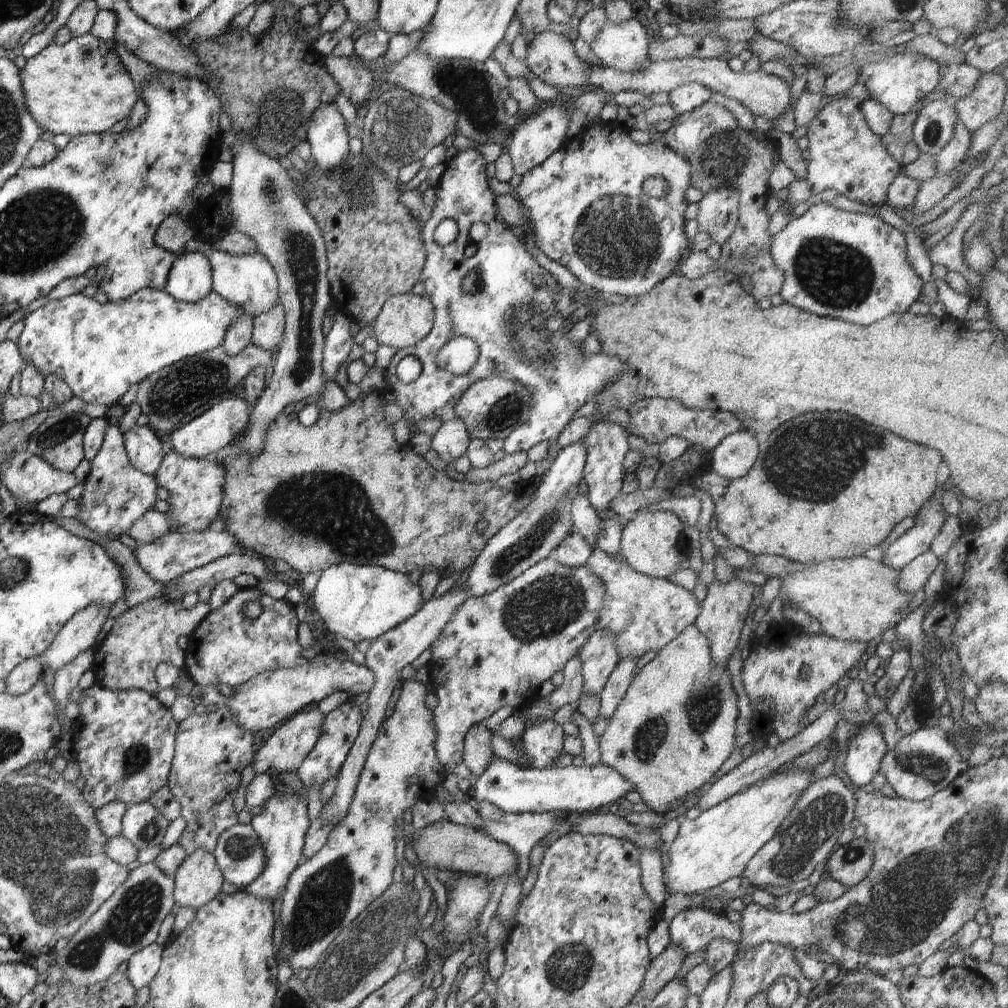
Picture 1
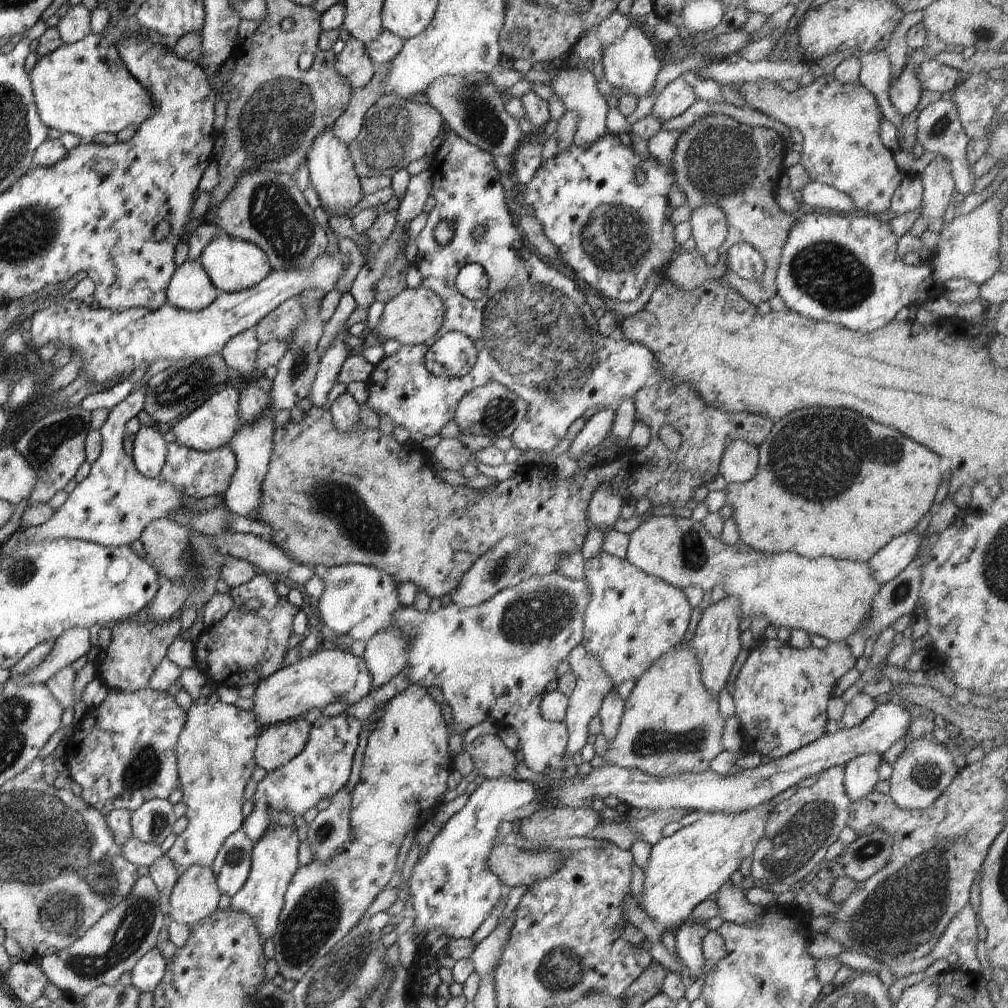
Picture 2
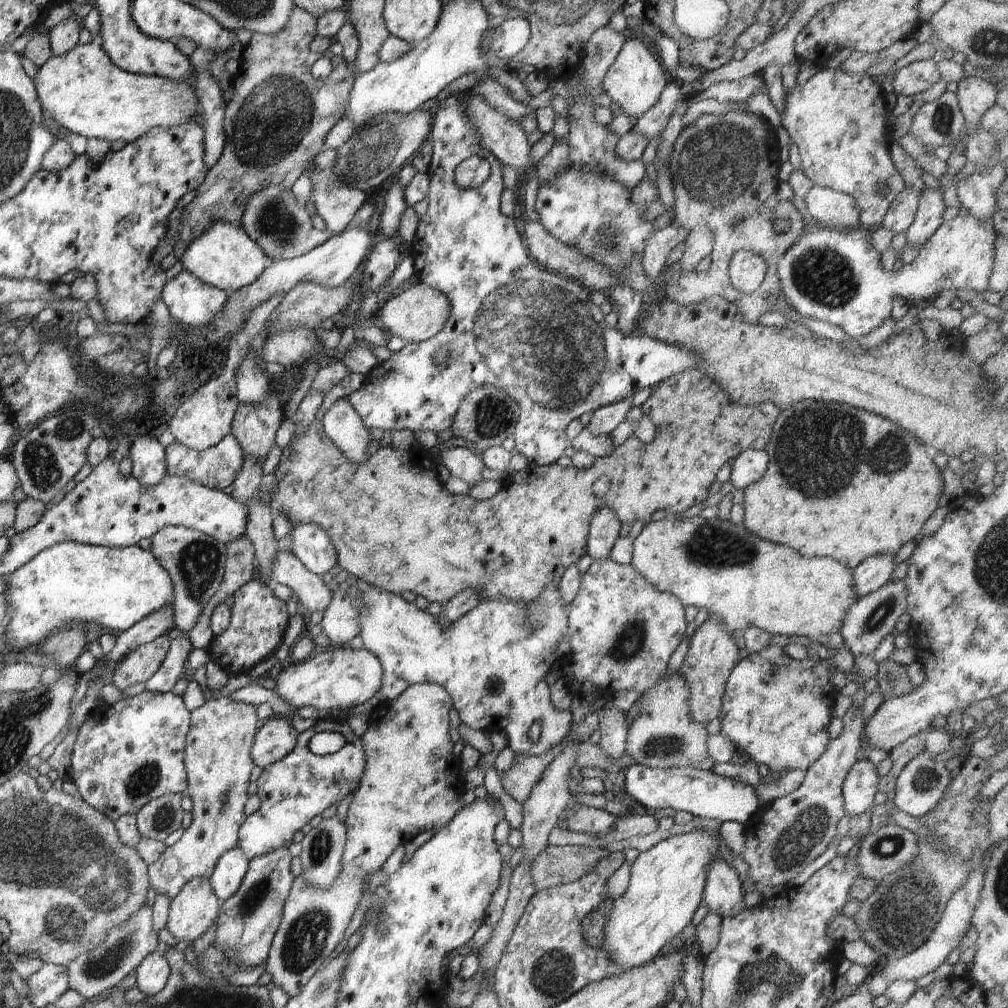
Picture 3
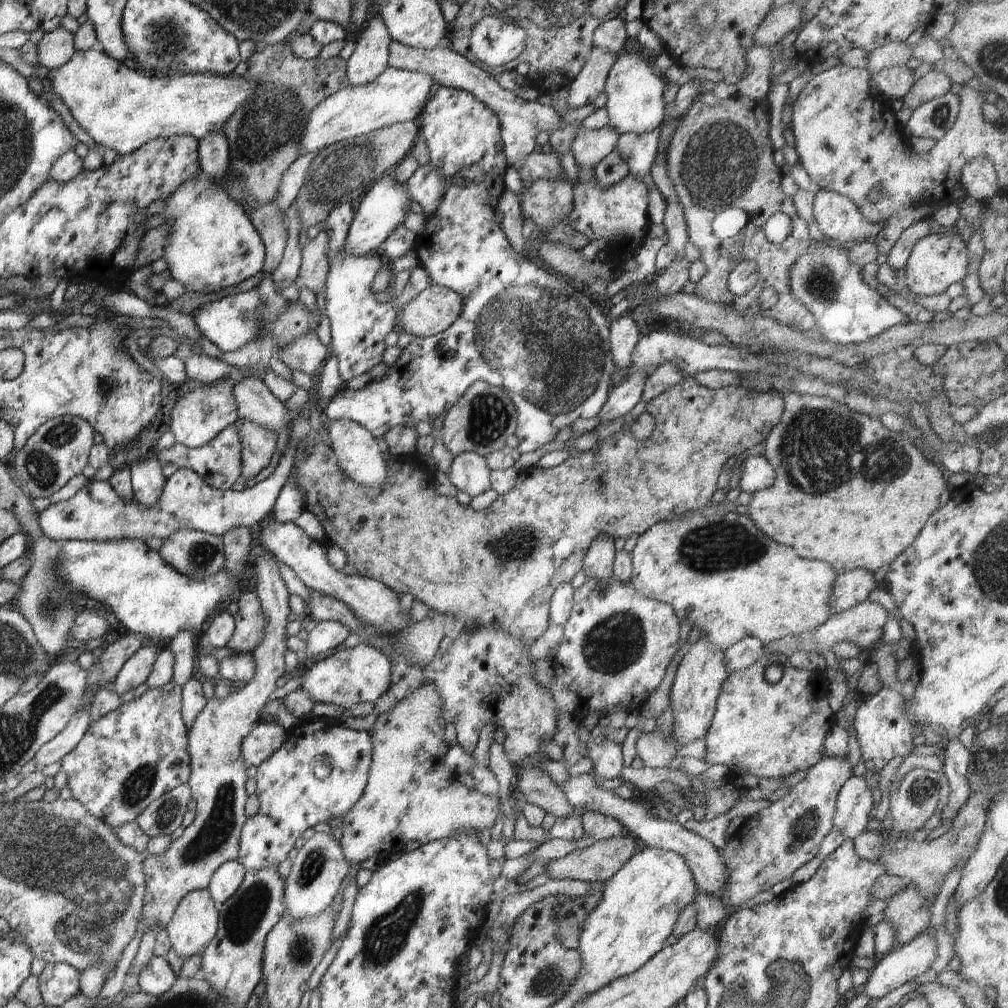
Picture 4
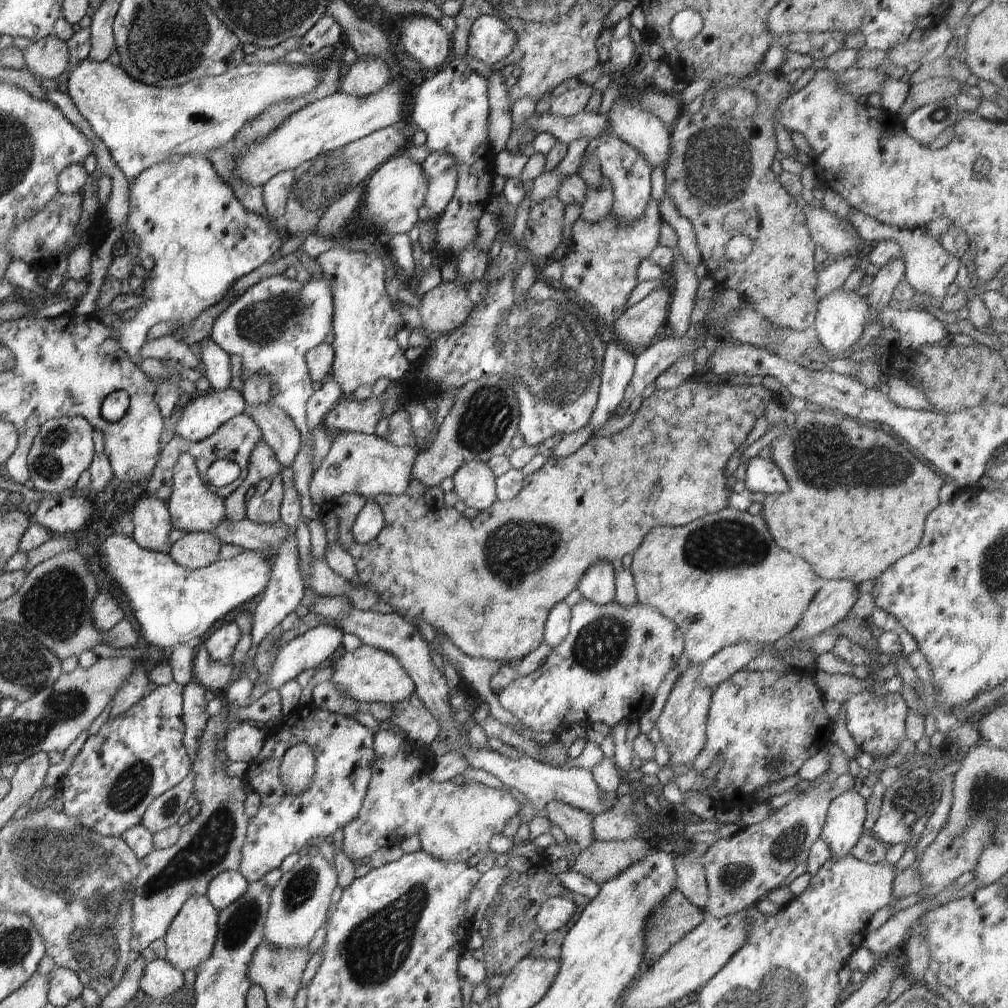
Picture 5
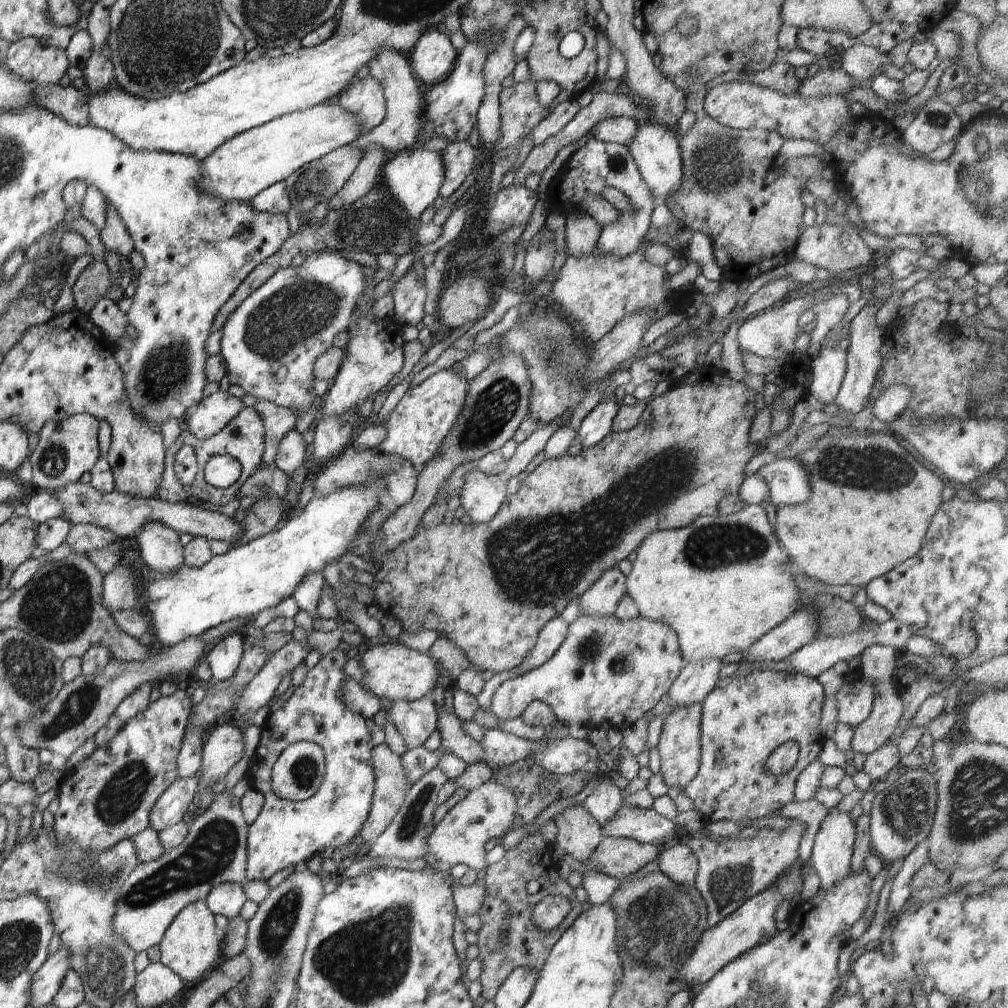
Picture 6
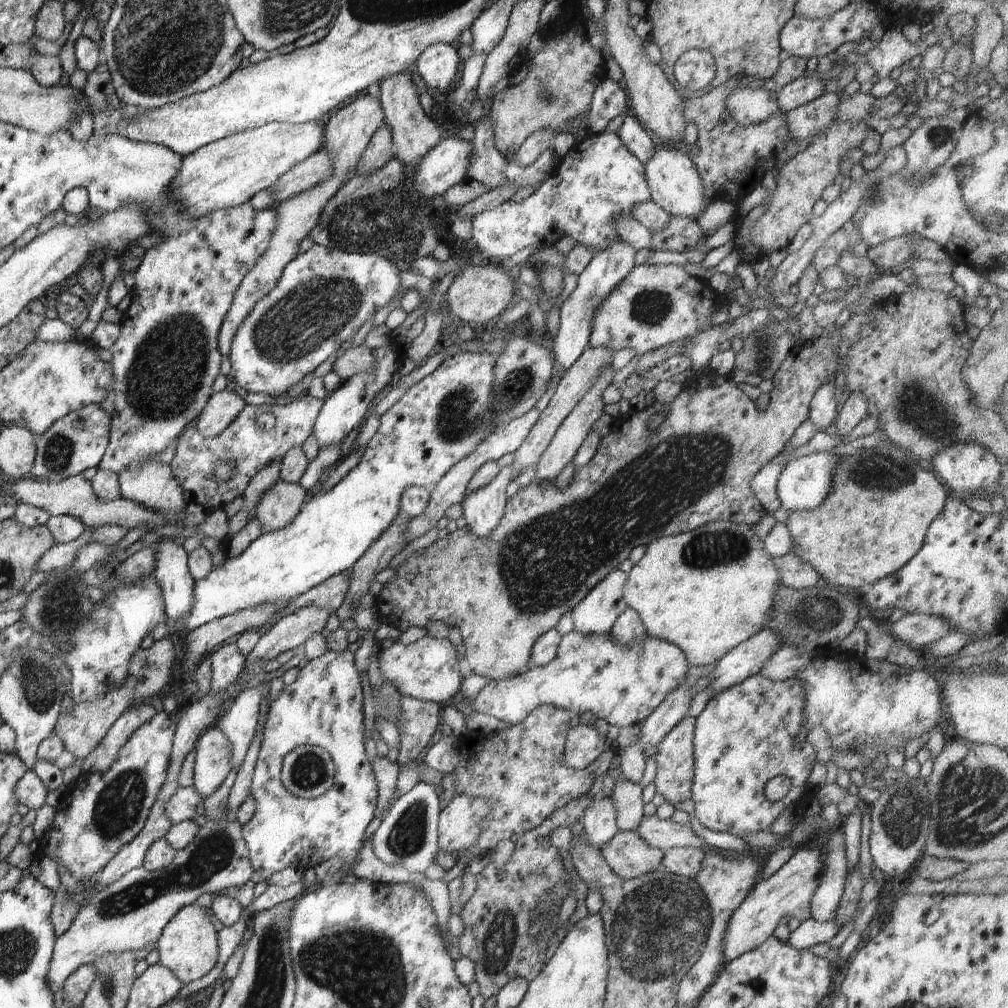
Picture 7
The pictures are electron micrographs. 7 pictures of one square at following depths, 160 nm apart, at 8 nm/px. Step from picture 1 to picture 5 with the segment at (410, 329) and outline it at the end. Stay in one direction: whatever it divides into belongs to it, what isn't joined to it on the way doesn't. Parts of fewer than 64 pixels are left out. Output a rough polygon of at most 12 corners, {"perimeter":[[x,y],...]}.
{"perimeter":[[441,281],[417,309],[425,333],[460,328],[475,306],[468,286]]}

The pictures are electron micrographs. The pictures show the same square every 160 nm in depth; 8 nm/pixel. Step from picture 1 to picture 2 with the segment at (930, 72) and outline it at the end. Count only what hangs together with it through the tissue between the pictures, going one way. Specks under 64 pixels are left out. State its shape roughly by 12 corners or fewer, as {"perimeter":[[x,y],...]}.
{"perimeter":[[908,61],[890,84],[890,102],[900,114],[916,110],[922,86]]}

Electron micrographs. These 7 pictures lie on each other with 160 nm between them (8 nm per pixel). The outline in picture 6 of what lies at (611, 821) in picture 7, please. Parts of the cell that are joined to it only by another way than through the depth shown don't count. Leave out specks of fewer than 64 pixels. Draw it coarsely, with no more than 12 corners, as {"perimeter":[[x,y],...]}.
{"perimeter":[[605,778],[583,801],[604,826],[624,805],[620,789]]}

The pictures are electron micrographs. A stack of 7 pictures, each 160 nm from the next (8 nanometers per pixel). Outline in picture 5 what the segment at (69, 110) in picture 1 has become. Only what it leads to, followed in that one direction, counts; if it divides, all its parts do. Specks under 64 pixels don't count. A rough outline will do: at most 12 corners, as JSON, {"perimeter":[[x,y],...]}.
{"perimeter":[[86,58],[66,90],[132,182],[312,94],[312,60],[164,89]]}

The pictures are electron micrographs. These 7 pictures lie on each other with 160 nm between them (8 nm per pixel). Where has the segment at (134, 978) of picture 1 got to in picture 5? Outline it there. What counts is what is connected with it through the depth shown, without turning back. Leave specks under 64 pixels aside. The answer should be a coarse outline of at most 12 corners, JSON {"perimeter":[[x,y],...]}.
{"perimeter":[[165,959],[146,961],[139,986],[160,1003],[184,987]]}

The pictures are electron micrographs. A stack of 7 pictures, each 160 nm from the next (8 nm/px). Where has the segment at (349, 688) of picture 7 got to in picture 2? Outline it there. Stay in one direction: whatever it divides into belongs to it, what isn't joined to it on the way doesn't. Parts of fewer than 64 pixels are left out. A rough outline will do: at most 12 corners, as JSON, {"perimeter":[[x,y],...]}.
{"perimeter":[[322,716],[304,750],[267,772],[241,827],[304,814],[348,783],[362,722]]}

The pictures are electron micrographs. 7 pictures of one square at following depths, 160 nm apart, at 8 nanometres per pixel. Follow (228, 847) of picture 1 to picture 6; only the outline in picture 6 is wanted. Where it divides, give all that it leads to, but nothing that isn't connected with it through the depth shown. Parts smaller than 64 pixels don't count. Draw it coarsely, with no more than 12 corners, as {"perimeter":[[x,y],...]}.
{"perimeter":[[228,882],[210,890],[212,915],[232,920],[246,901],[242,887]]}

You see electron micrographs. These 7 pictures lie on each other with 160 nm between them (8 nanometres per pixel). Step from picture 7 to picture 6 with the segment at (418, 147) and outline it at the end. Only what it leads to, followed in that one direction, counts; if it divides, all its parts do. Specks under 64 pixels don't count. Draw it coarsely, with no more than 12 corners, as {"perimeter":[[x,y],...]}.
{"perimeter":[[384,48],[370,75],[386,117],[350,146],[410,151],[425,112],[407,56]]}

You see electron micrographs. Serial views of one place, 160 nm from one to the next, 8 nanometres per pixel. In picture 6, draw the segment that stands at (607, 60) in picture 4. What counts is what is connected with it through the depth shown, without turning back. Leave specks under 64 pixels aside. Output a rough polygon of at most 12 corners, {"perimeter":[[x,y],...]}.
{"perimeter":[[573,97],[553,112],[530,134],[534,146],[558,134],[581,110]]}

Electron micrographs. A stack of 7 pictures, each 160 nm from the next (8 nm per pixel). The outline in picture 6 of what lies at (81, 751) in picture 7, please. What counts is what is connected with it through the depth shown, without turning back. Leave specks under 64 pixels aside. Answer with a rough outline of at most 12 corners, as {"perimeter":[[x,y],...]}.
{"perimeter":[[200,634],[76,676],[18,738],[67,760],[134,690],[194,669]]}

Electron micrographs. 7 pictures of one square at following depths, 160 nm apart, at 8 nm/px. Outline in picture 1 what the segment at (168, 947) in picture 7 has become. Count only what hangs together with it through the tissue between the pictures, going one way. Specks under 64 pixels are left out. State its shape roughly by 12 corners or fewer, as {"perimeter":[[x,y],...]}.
{"perimeter":[[196,849],[178,867],[174,900],[200,908],[224,884],[215,856]]}

